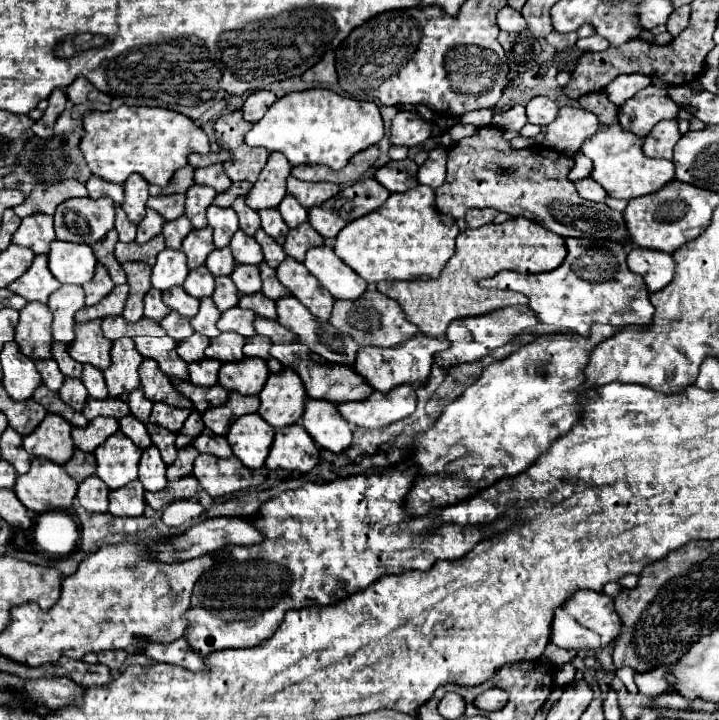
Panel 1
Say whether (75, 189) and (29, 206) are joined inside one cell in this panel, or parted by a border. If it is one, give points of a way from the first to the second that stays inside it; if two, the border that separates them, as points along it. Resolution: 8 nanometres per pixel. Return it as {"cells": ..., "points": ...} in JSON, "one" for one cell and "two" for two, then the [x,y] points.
{"cells":"one","points":[[52,194]]}

